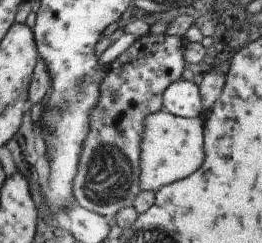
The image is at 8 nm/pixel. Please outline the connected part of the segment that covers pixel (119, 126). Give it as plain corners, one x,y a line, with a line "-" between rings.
148,33
107,64
107,71
99,82
97,103
89,110
88,132
71,182
71,194
82,208
109,218
120,209
132,206
140,192
137,180
143,118
161,110
163,90
180,78
184,70
183,48
177,36

